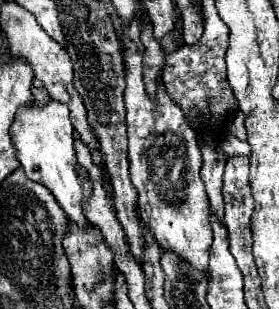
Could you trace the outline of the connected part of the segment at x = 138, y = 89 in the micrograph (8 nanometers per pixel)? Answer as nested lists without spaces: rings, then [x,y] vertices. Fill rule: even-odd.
[[[134,20],[124,32],[126,44],[126,126],[128,126],[128,162],[130,180],[138,190],[140,220],[152,230],[162,250],[176,252],[184,262],[208,276],[208,250],[212,246],[210,228],[210,202],[200,178],[202,154],[198,136],[184,120],[182,110],[166,96],[164,84],[158,86],[156,104],[148,98],[142,82],[142,52],[140,22]]]

